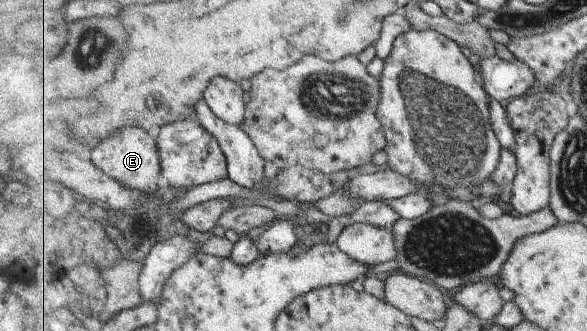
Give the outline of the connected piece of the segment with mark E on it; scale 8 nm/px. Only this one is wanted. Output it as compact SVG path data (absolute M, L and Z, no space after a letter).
M127 126L119 134L113 134L109 138L97 144L91 152L91 159L101 170L109 176L123 182L125 186L133 190L141 190L143 194L157 194L161 172L160 148L156 140L152 140L147 134L146 126Z

